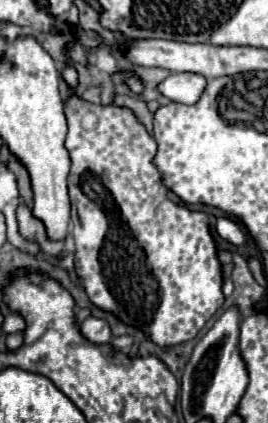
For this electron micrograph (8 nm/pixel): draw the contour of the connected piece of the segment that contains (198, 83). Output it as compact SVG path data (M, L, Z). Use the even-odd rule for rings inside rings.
M171 74L159 84L159 92L171 100L193 104L199 100L205 88L205 78L197 74Z

